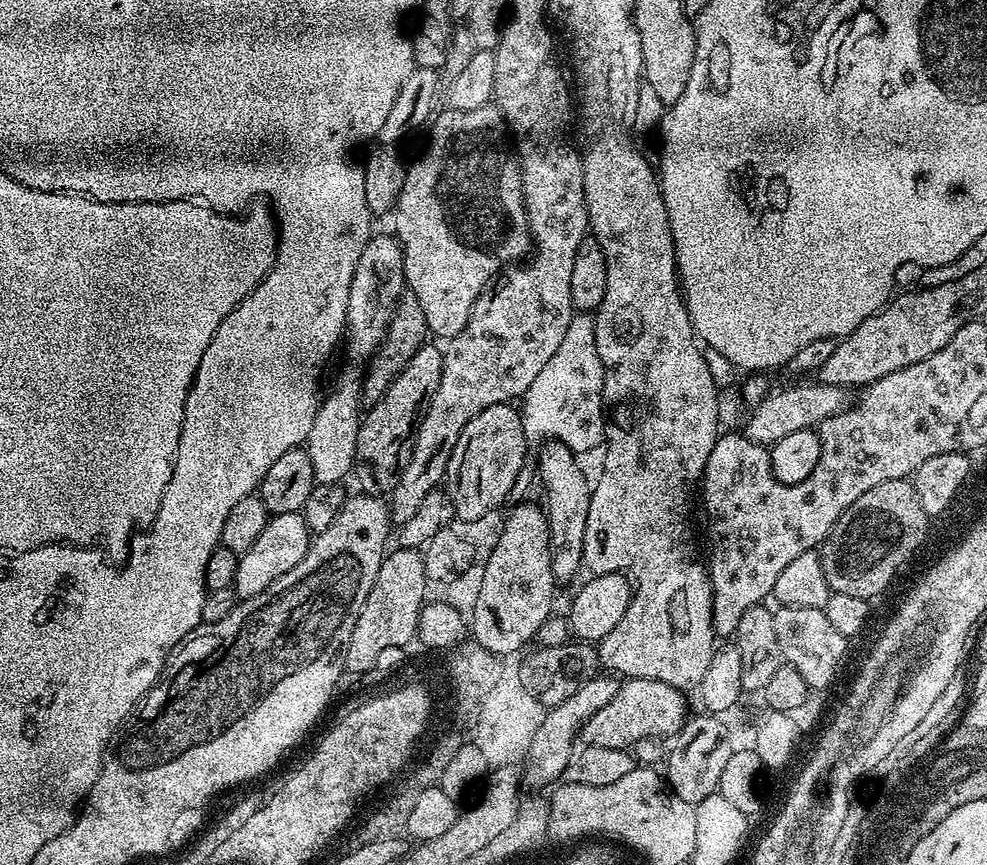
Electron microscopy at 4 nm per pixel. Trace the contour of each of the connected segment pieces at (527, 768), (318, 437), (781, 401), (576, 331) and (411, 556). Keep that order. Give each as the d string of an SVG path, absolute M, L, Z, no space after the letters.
M603 675L580 682L570 698L566 698L561 705L554 705L545 711L542 726L538 726L538 734L534 734L522 764L522 772L527 783L529 780L532 784L552 786L563 777L566 766L572 761L581 728L590 717L598 714L598 710L606 706L606 702L610 702L610 698L614 698L614 694L618 694L620 689L621 681L615 675Z
M348 364L340 372L328 397L319 401L314 426L306 441L306 451L314 466L317 484L340 484L343 476L353 471L356 439L362 419L362 368Z
M796 382L793 388L784 388L781 392L773 391L765 396L761 404L751 409L752 417L748 420L746 435L754 442L771 446L786 438L786 434L794 434L794 430L815 429L824 420L844 411L849 403L849 393L836 384L804 383L808 382Z
M573 315L570 330L558 345L558 354L542 366L538 378L530 382L522 397L524 433L529 445L540 446L550 440L562 442L577 454L605 443L606 401L604 367L598 358L596 322L591 315Z
M397 547L391 549L384 557L382 566L375 576L374 586L370 586L370 594L366 594L366 603L362 605L362 614L358 614L358 622L354 625L354 634L350 634L350 646L344 655L344 666L349 673L371 673L378 654L390 647L407 647L410 640L417 635L420 612L426 602L426 586L428 579L425 574L424 557L413 548Z

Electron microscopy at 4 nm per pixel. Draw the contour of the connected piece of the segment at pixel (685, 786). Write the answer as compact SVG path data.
M716 714L703 715L685 719L674 737L676 745L668 752L666 783L673 796L693 806L701 804L708 796L717 795L722 769L726 762L730 762L730 754L734 750L734 744L728 737L728 728L720 721L723 719Z

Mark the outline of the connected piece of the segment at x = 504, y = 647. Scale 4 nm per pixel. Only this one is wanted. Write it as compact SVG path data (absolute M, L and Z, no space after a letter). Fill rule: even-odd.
M520 502L498 529L498 535L487 553L476 605L470 616L470 636L496 656L511 657L523 644L532 644L542 622L553 615L552 595L558 581L550 562L548 513L529 502Z

